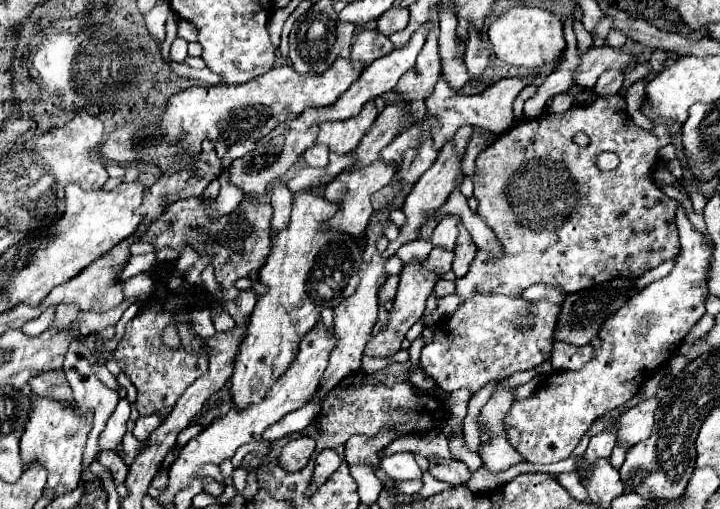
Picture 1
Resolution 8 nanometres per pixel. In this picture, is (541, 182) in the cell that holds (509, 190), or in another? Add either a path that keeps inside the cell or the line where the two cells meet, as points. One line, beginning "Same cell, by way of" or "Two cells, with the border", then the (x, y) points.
Same cell, by way of (525, 188)

